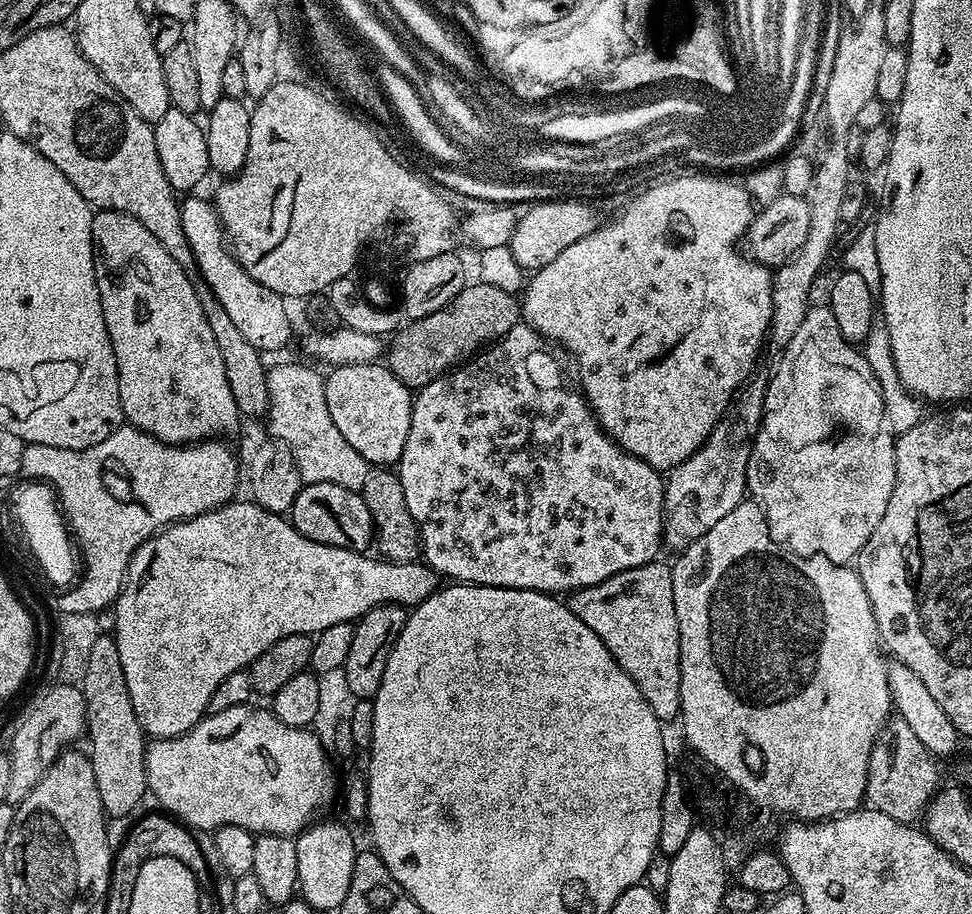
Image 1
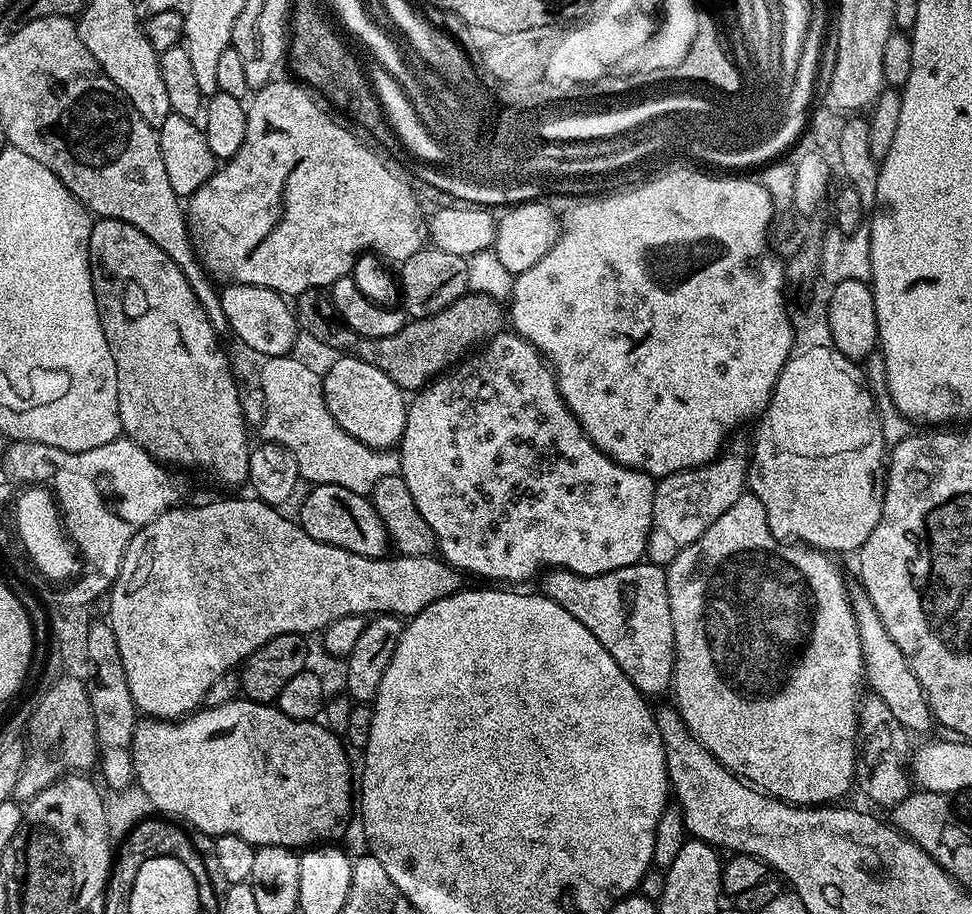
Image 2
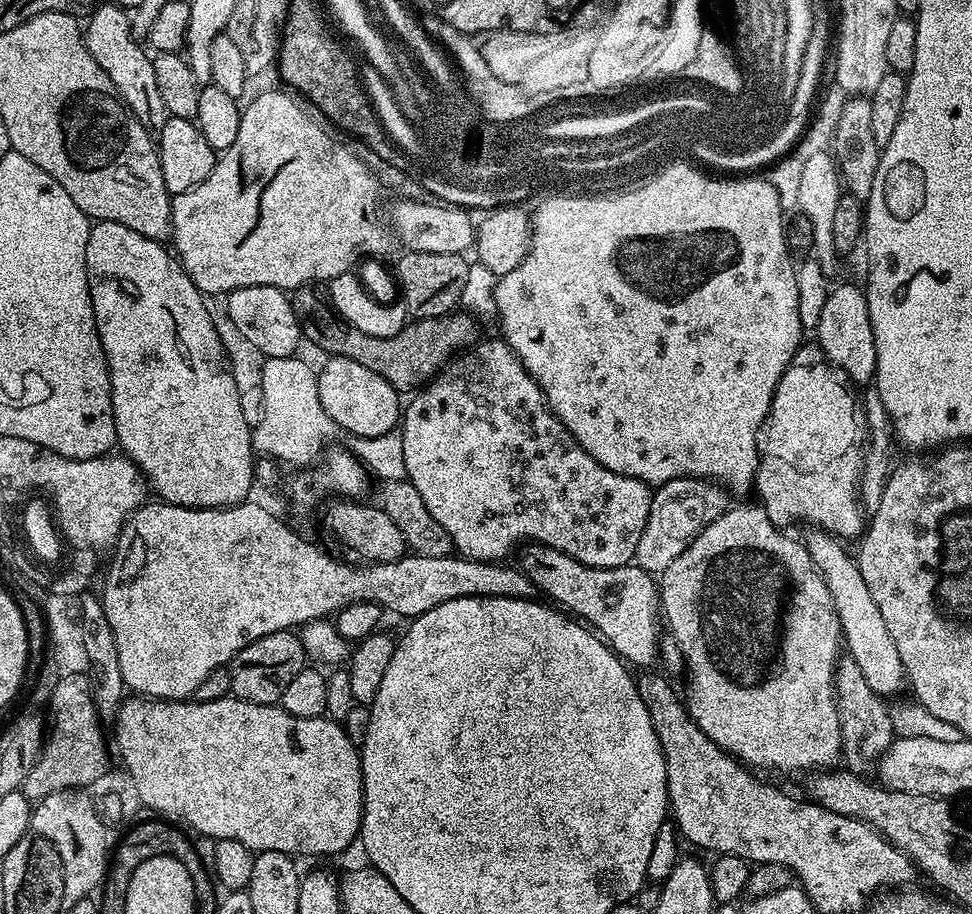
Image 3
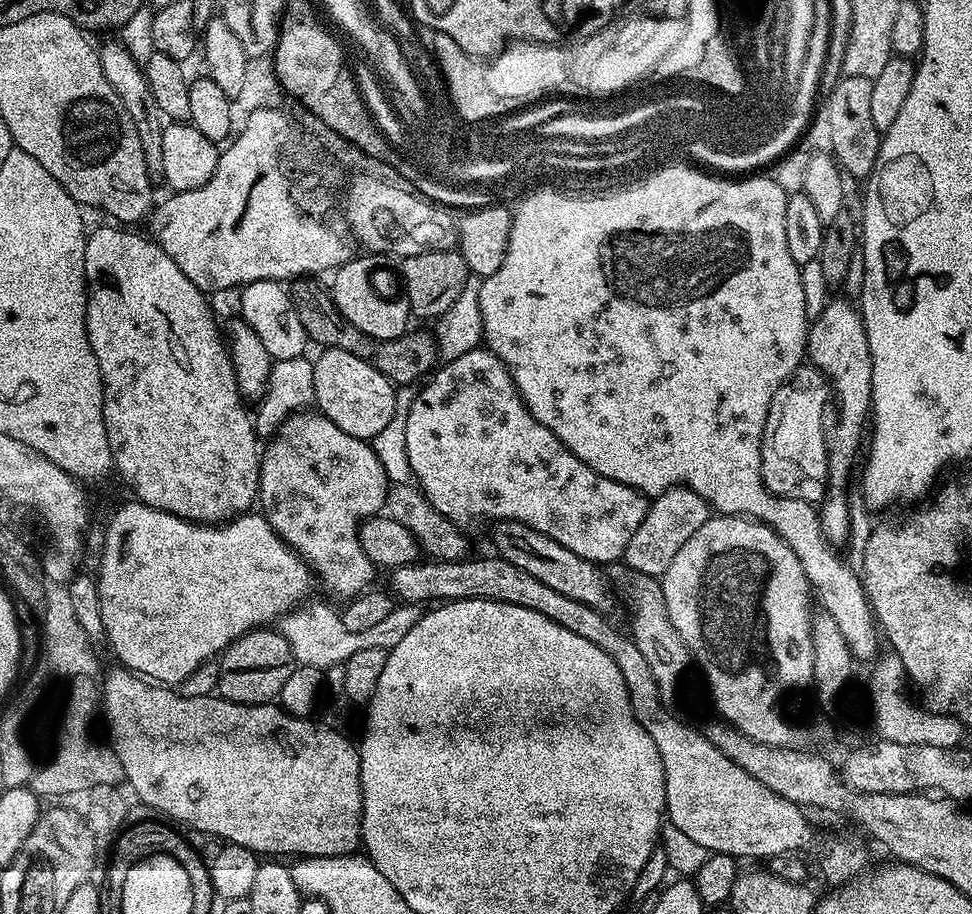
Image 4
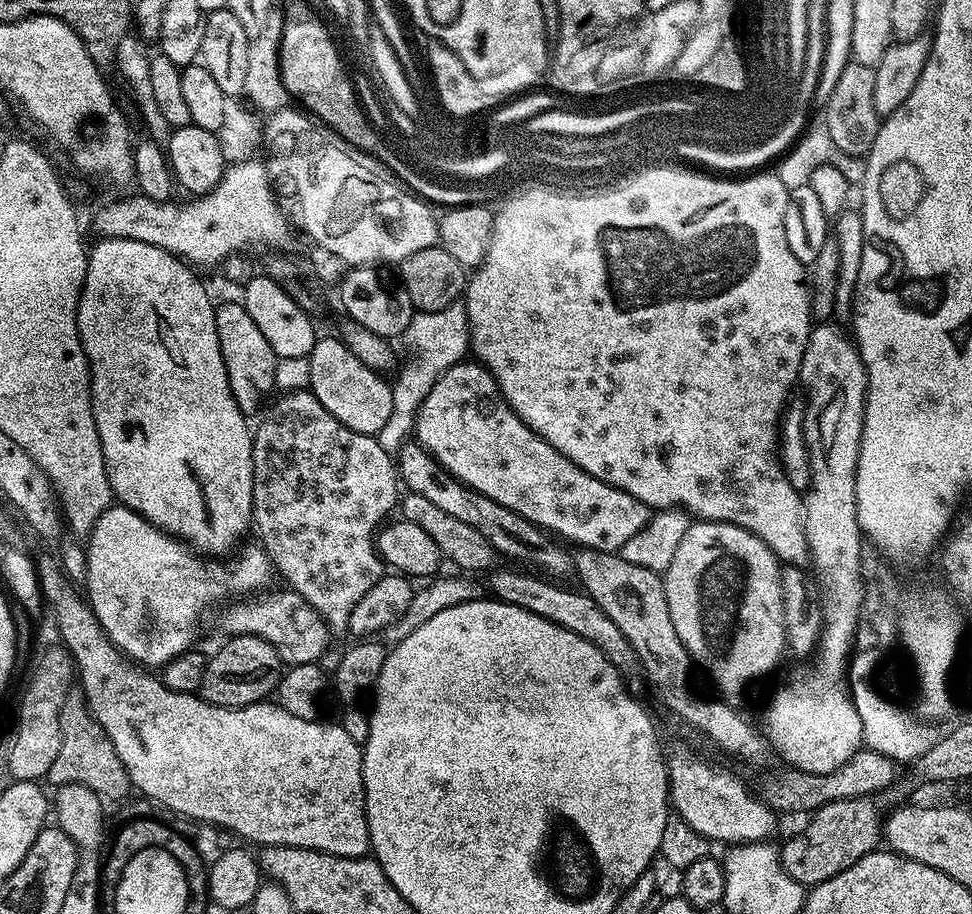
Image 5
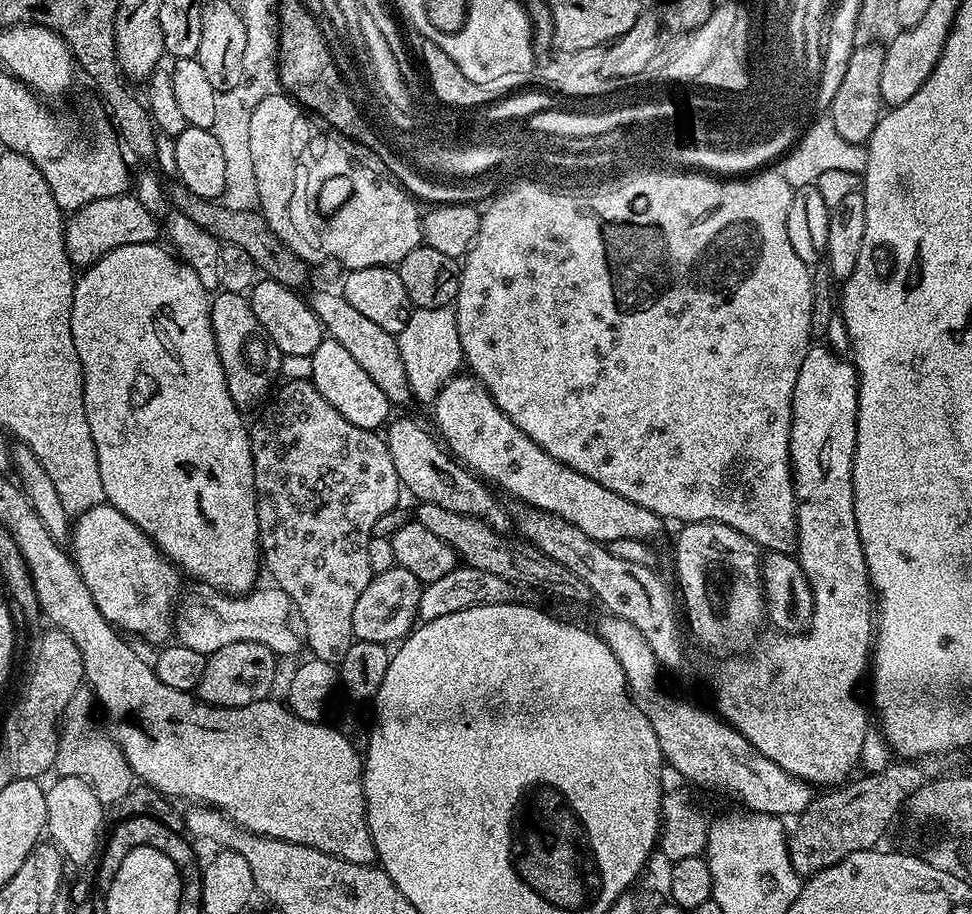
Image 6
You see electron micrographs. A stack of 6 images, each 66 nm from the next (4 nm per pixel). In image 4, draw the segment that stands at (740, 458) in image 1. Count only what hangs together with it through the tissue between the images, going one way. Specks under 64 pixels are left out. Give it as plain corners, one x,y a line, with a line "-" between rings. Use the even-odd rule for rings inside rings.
683,486
666,490
649,503
646,518
640,520
638,530
634,530
623,550
623,563
638,574
663,576
666,570
670,570
674,554
682,550
682,545
707,522
709,515
710,506
694,490

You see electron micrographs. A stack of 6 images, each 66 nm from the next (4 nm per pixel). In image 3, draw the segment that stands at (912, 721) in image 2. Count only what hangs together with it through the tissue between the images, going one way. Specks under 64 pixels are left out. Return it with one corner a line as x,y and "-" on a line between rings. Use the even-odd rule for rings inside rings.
819,530
809,531
802,543
808,549
810,558
816,569
822,574
826,586
830,590
830,598
834,602
834,610
840,619
840,631
847,655
858,662
862,669
862,678
878,695
891,698
896,691
906,684
902,658
898,658
898,646
894,646
894,638
890,638
890,630
886,630
886,622
882,618
882,610
874,603
870,589
860,573
860,565
855,559
848,557
841,541
831,532

